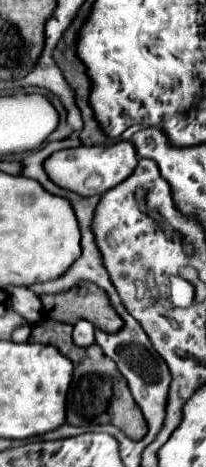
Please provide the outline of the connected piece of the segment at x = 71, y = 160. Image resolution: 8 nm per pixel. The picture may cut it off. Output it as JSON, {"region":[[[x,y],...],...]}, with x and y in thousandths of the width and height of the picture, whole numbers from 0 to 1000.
{"region":[[[583,300],[534,313],[379,313],[379,317],[320,317],[272,330],[252,330],[214,360],[243,377],[243,385],[320,407],[379,411],[398,420],[466,420],[505,415],[534,403],[573,398],[592,385],[612,385],[650,360],[670,355],[670,334],[650,321],[650,308],[621,300]]]}

